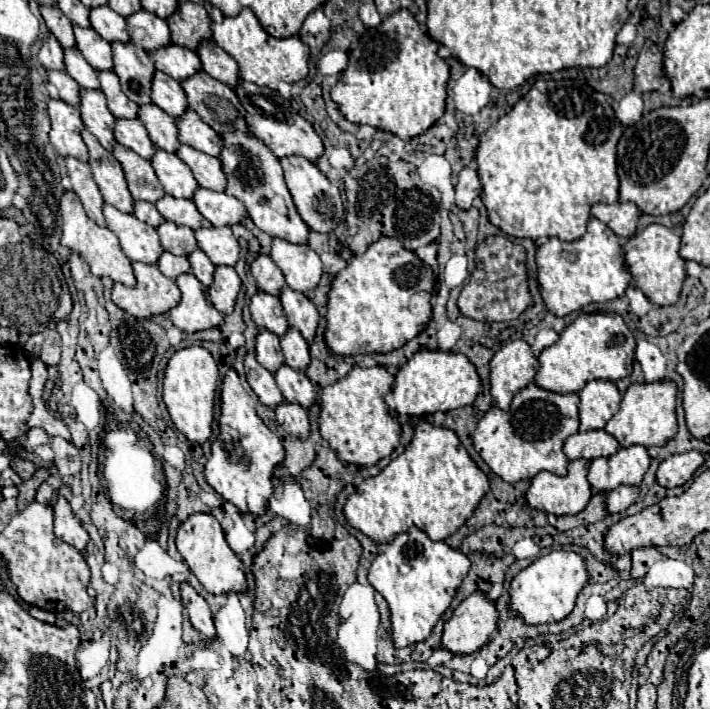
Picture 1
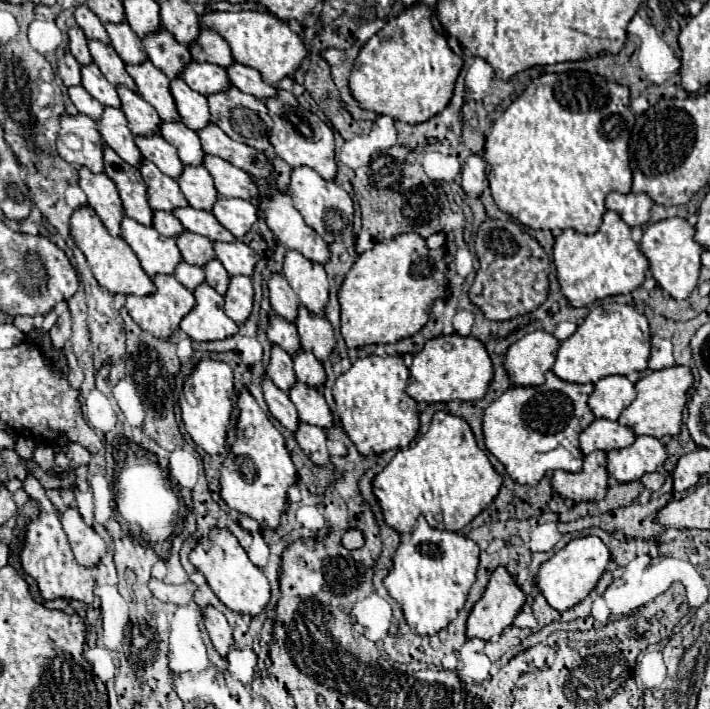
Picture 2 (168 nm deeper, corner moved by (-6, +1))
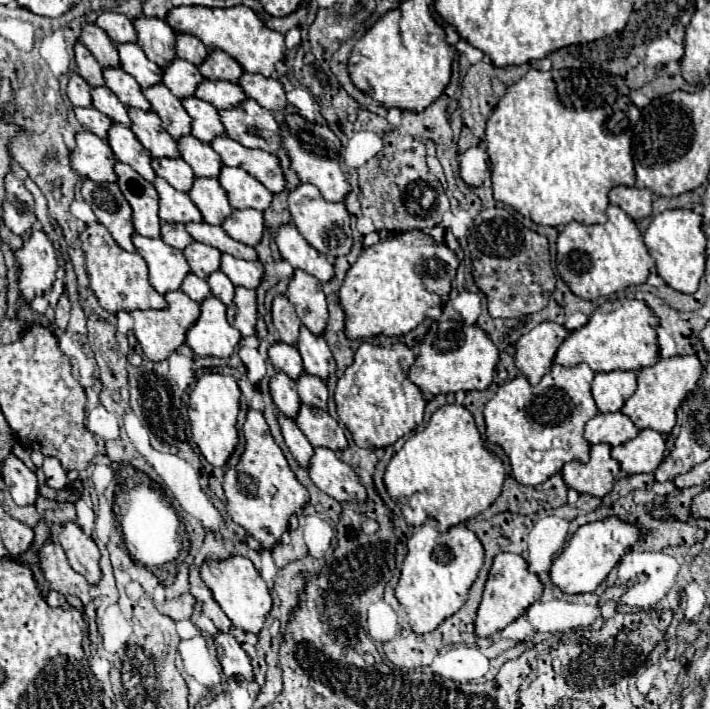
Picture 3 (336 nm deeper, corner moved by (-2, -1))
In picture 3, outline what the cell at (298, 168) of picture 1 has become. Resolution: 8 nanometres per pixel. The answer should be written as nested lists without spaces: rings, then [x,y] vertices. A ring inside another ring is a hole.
[[[302,182],[298,188],[294,188],[288,194],[288,208],[292,214],[294,226],[300,230],[300,234],[308,240],[310,246],[314,246],[316,250],[332,258],[350,252],[352,230],[350,230],[350,214],[344,202],[326,202],[314,184]]]

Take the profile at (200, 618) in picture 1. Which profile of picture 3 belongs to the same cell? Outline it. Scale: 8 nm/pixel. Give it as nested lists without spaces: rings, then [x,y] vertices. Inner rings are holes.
[[[226,632],[214,634],[214,644],[218,650],[218,660],[226,676],[238,676],[244,680],[252,680],[252,666],[246,652],[240,648],[234,636]]]

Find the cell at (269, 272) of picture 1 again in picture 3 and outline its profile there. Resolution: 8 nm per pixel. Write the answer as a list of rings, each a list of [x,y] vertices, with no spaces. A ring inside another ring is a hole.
[[[276,296],[272,302],[272,324],[278,332],[278,338],[286,344],[296,344],[298,330],[300,330],[300,318],[290,304],[286,296]]]

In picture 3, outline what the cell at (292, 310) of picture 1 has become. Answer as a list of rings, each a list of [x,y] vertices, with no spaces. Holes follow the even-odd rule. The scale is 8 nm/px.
[[[300,326],[300,336],[296,342],[296,348],[302,354],[304,370],[308,374],[314,374],[314,376],[326,380],[334,372],[336,362],[332,358],[332,352],[330,352],[324,336],[310,334],[310,330],[306,330],[306,326]]]

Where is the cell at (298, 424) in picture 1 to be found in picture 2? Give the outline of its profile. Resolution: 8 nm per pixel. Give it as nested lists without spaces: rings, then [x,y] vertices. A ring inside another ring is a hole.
[[[300,422],[300,428],[296,432],[296,442],[316,466],[330,464],[330,454],[326,450],[326,432],[322,428],[314,428],[310,424]]]

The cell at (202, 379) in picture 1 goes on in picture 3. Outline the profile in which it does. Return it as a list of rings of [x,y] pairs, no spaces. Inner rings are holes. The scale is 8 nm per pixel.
[[[218,372],[202,374],[196,380],[194,390],[188,394],[188,418],[192,426],[192,440],[212,466],[224,466],[238,444],[238,432],[236,432],[238,402],[240,402],[240,390],[234,376]]]

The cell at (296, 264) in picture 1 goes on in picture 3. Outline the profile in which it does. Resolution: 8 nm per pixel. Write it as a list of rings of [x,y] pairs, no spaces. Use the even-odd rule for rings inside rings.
[[[294,270],[294,276],[290,278],[286,290],[286,298],[296,306],[298,318],[310,332],[314,334],[324,332],[328,320],[328,308],[318,278],[306,274],[304,270]]]

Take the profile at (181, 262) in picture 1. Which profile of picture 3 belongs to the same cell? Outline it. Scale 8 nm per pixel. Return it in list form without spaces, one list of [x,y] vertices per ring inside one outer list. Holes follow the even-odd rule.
[[[186,274],[184,282],[182,282],[182,292],[186,292],[192,300],[202,302],[210,294],[210,286],[208,286],[206,280],[202,280],[194,274]]]

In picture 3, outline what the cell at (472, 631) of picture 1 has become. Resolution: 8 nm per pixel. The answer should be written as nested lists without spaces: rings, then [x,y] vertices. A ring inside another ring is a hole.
[[[500,552],[494,558],[494,564],[490,568],[488,582],[486,582],[486,588],[482,594],[482,602],[478,606],[478,614],[476,614],[476,622],[474,622],[476,634],[482,638],[488,638],[490,634],[506,628],[520,614],[524,614],[540,598],[540,594],[542,594],[542,584],[536,574],[528,572],[524,558],[520,558],[518,554],[512,554],[512,552]]]

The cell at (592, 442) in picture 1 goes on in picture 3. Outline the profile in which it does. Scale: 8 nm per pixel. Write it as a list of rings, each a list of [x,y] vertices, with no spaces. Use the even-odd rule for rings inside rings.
[[[614,412],[614,414],[596,414],[592,420],[588,420],[584,438],[590,446],[594,444],[620,446],[636,438],[638,432],[640,430],[632,424],[630,418],[626,418],[622,412]]]

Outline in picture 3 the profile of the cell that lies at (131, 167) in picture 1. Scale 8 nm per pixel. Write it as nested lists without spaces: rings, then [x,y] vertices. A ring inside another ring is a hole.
[[[156,176],[156,180],[154,180],[154,188],[156,188],[158,196],[160,196],[160,212],[158,212],[160,220],[164,220],[164,222],[178,222],[178,224],[202,220],[202,214],[192,204],[192,200],[188,198],[186,192],[174,190],[160,176]]]

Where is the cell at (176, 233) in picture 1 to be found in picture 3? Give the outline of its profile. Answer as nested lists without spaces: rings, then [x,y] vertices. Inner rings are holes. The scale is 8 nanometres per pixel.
[[[202,242],[188,244],[182,250],[182,254],[190,266],[190,272],[196,274],[198,278],[208,278],[208,274],[220,268],[220,252]]]

